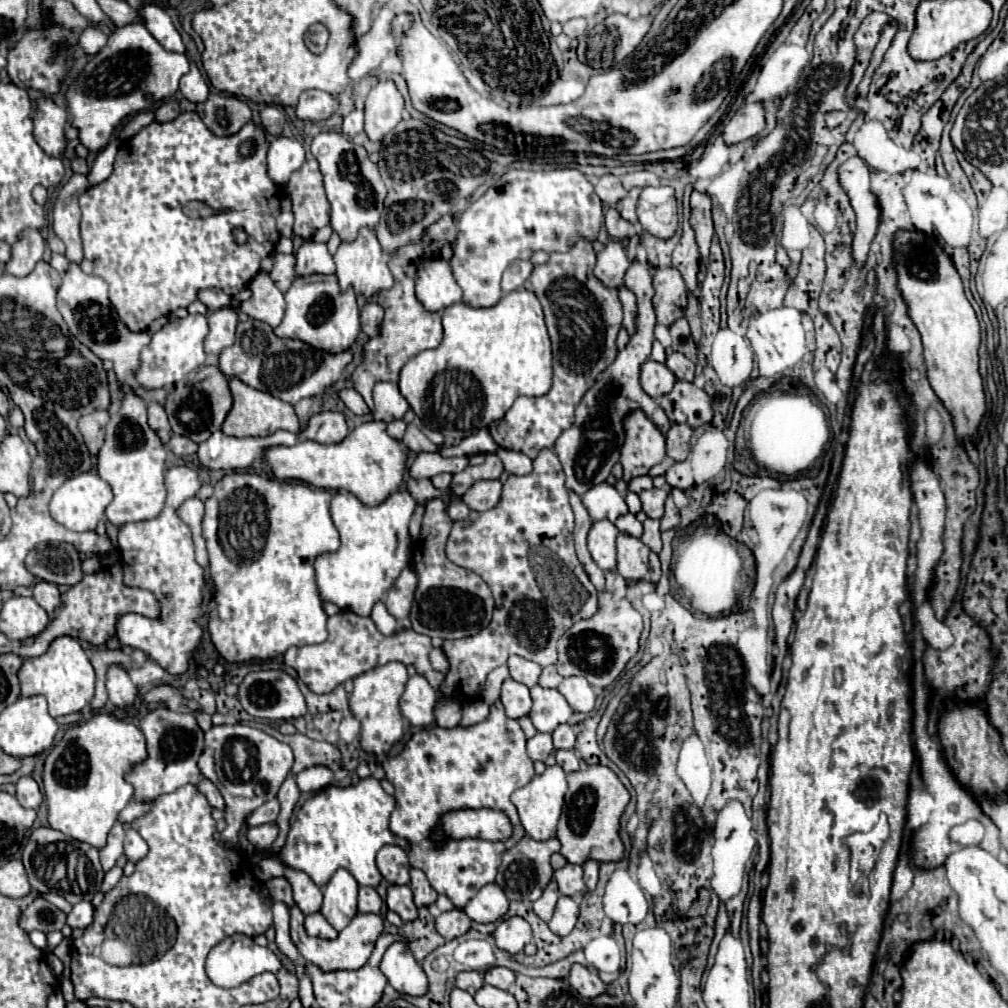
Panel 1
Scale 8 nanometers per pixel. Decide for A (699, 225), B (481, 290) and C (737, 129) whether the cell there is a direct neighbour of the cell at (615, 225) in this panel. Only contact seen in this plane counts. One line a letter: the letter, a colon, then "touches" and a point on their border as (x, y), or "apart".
A: apart
B: touches (603, 217)
C: apart

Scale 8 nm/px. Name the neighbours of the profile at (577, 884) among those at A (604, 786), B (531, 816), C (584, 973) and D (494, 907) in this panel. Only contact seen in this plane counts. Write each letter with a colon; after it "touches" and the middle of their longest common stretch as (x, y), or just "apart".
A: touches (574, 863)
B: apart
C: apart
D: apart

